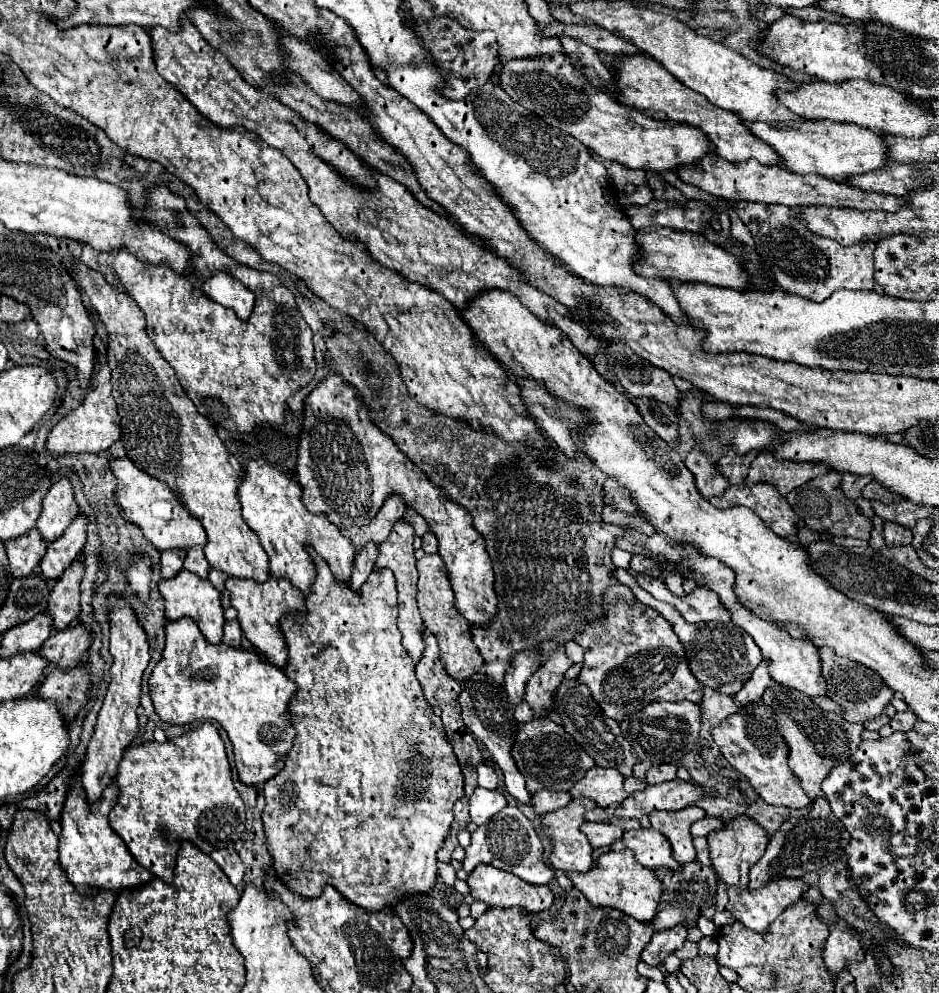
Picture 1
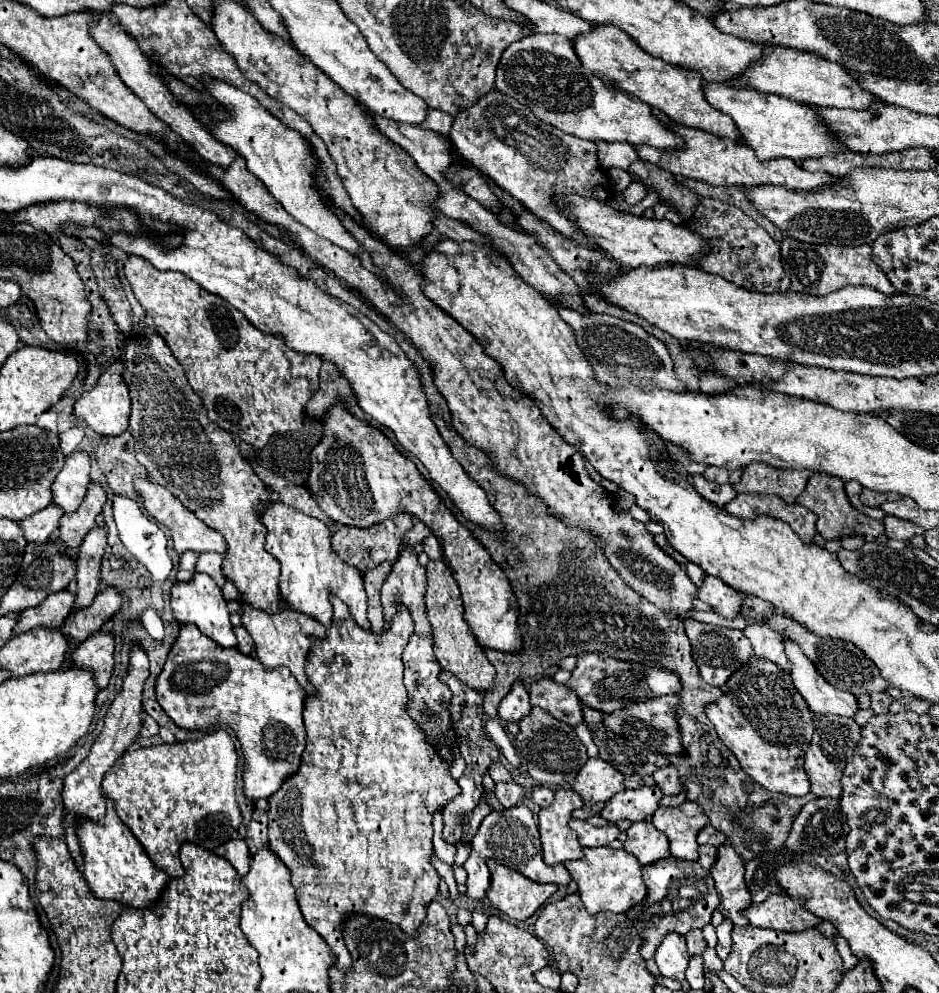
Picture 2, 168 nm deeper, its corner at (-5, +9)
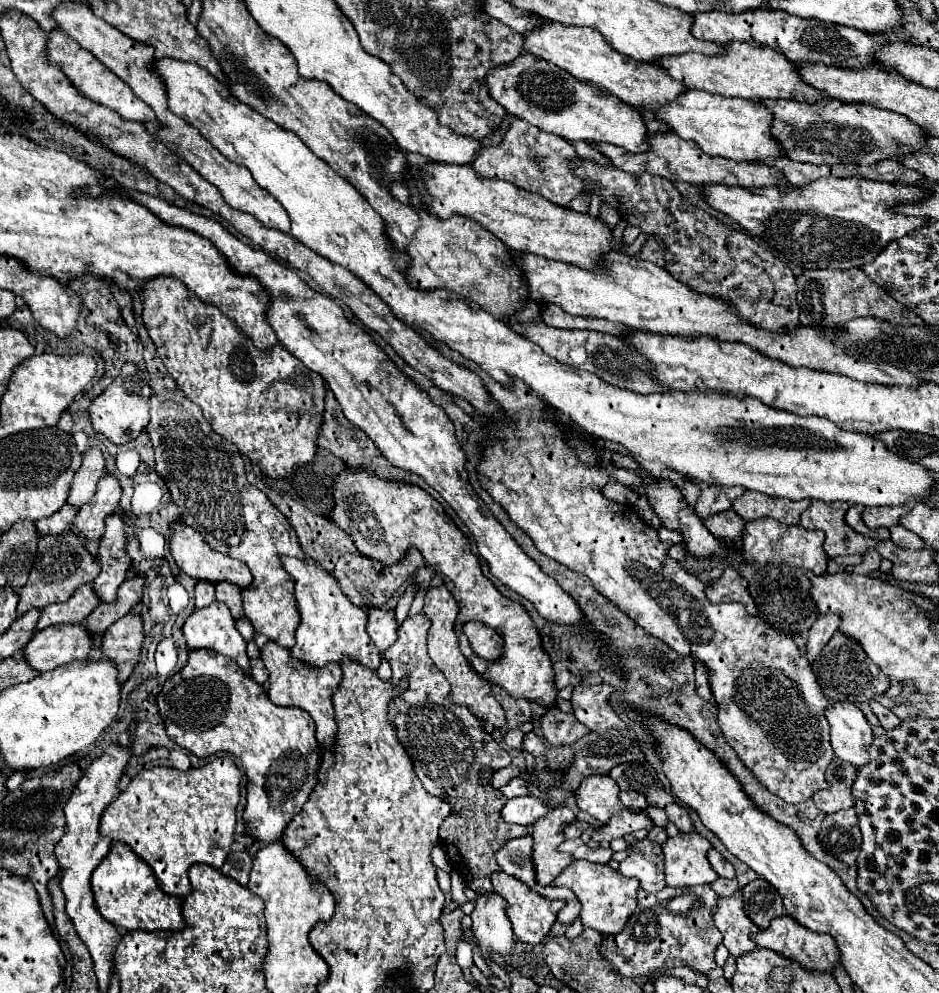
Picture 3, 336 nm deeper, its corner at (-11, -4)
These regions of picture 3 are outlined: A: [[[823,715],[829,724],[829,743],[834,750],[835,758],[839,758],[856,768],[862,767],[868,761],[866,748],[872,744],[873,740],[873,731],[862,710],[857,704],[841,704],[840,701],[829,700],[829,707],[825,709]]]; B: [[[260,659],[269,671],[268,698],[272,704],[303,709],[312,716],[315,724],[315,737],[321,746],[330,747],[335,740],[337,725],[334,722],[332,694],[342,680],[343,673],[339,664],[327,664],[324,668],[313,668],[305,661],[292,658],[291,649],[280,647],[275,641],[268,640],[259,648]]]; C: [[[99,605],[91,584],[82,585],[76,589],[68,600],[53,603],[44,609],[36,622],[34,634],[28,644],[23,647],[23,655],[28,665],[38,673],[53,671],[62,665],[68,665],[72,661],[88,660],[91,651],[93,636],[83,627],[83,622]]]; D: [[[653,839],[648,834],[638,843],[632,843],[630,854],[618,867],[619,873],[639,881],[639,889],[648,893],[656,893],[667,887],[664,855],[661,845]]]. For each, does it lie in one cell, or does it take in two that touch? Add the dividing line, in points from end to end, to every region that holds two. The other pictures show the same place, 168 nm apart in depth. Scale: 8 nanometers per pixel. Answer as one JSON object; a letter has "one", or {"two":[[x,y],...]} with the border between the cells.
{"A":"one","B":"one","C":{"two":[[82,624],[51,624],[34,633]]},"D":"one"}

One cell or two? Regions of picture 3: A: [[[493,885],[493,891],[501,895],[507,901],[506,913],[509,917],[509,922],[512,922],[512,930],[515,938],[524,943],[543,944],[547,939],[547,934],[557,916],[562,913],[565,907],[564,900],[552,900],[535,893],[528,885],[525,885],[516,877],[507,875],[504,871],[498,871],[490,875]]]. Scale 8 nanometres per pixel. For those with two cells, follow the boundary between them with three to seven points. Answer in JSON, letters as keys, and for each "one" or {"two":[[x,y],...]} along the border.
{"A":"one"}

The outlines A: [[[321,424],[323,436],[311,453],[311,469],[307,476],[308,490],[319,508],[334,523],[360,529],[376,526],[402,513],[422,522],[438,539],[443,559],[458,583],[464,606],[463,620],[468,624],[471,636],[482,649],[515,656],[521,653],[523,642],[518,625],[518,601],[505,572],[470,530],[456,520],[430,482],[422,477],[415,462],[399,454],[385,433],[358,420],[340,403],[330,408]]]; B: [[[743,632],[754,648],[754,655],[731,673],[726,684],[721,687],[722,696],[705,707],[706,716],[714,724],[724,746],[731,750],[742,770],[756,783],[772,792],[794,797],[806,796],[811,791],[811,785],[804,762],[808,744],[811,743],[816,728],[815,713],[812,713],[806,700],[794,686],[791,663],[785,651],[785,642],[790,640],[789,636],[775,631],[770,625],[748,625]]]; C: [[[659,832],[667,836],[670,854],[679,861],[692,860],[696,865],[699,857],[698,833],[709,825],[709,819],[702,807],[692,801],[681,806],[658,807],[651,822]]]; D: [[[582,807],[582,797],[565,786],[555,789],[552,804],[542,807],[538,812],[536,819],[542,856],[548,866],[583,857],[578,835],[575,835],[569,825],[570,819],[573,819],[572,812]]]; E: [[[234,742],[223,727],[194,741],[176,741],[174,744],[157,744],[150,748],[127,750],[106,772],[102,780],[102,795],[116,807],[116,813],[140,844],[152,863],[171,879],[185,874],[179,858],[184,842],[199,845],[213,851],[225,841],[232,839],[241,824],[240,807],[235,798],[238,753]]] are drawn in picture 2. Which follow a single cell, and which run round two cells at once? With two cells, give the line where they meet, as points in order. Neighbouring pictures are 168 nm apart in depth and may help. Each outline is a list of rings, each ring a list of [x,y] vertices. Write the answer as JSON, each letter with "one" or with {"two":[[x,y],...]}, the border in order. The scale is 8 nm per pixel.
{"A":"one","B":{"two":[[754,655],[765,656],[781,667],[789,669]]},"C":"one","D":"one","E":"one"}

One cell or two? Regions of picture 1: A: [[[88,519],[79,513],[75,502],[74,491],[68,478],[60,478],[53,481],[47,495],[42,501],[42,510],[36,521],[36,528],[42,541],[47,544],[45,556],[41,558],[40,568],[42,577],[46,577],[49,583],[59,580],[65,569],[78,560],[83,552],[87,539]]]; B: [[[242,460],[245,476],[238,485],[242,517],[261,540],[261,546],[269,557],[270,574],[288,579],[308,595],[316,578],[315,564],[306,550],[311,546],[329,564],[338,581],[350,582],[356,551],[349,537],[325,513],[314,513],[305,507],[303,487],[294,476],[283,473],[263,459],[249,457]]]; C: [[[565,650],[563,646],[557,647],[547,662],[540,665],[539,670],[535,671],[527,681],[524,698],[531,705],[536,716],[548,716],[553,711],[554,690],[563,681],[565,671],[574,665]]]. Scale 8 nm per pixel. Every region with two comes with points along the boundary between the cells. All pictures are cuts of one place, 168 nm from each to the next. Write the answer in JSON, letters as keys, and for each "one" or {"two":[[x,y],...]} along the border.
{"A":{"two":[[79,514],[55,540],[47,544]]},"B":"one","C":"one"}

